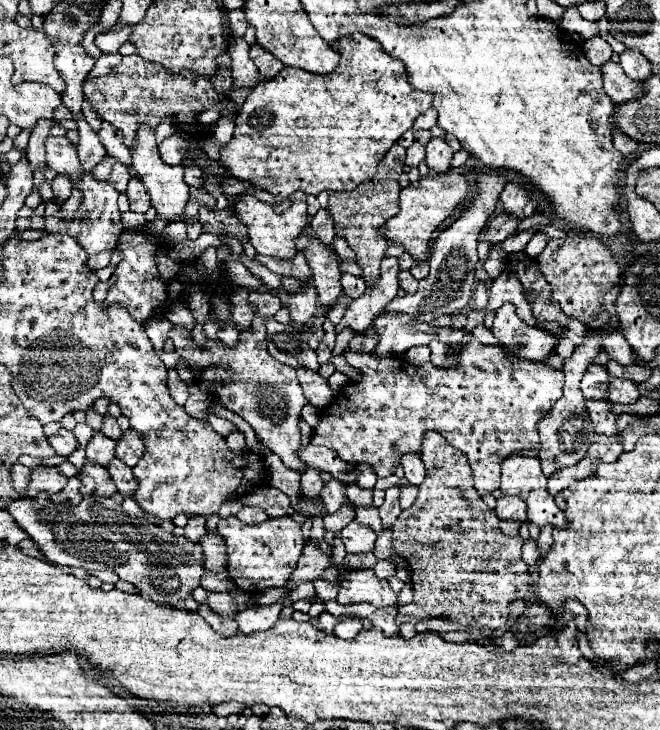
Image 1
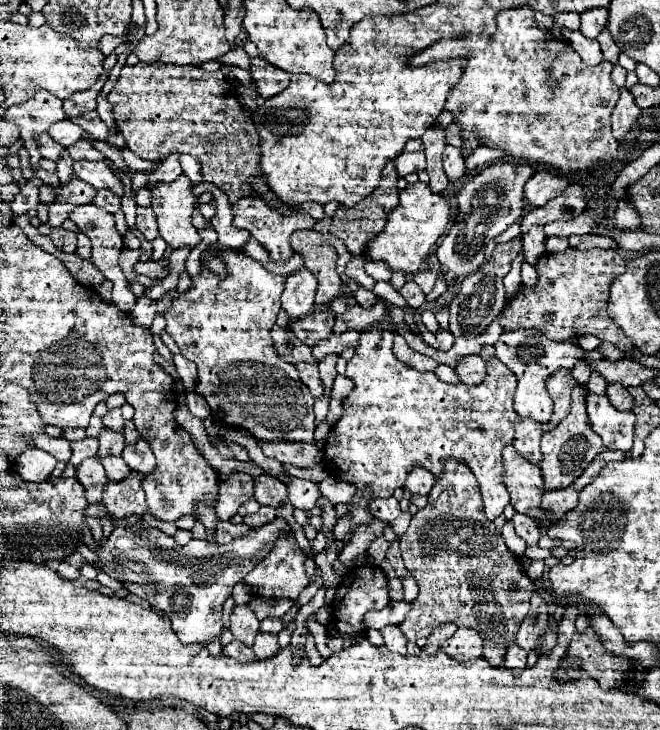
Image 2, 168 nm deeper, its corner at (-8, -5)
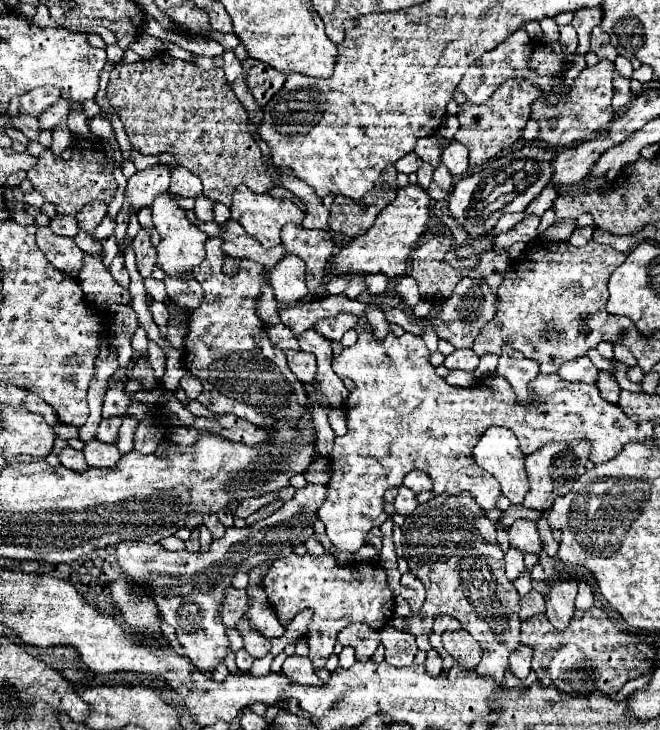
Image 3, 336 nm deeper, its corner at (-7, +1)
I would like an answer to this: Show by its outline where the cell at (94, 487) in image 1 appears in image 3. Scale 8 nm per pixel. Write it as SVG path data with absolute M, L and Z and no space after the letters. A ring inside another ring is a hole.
M65 447L59 455L59 461L61 465L65 465L67 469L75 469L75 471L85 471L87 469L87 463L83 459L83 451L75 451L71 447Z

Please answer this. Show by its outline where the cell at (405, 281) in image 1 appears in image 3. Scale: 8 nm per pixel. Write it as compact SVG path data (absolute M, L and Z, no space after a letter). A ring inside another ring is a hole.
M401 277L401 281L397 283L395 291L403 299L403 303L409 305L409 307L415 307L419 303L419 299L421 299L419 289L417 289L417 283L411 277Z

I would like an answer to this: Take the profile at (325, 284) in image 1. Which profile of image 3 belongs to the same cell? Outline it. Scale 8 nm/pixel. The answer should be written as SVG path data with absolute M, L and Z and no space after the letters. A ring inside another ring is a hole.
M291 223L291 225L283 227L281 241L283 241L283 247L287 253L293 253L307 263L305 283L311 293L317 293L317 289L323 287L325 269L327 269L329 257L335 251L329 231L305 229L301 225Z

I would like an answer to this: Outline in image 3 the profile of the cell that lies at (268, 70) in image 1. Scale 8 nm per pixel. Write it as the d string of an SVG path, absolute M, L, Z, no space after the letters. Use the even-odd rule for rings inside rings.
M247 59L243 63L243 75L247 81L247 89L251 91L259 107L265 107L265 103L283 87L287 77L283 71L275 71L263 61L255 59Z

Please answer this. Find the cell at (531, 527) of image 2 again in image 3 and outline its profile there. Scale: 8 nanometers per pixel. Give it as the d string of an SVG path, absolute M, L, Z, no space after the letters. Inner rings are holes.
M515 521L509 529L509 543L511 547L523 551L523 553L541 553L541 539L537 533L537 527L533 521Z

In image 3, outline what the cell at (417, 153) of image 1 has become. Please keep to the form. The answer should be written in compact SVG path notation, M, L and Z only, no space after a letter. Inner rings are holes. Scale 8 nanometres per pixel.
M407 153L403 159L399 159L399 163L395 163L397 171L399 173L405 173L405 175L415 173L419 169L419 165L421 165L421 159L415 153Z

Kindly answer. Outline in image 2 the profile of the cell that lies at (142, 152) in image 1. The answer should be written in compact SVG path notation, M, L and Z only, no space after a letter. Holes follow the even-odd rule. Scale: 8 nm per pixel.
M178 177L170 183L156 183L152 187L152 209L158 217L158 231L168 245L194 247L200 237L192 225L192 211L196 209L198 197L192 191L188 177Z

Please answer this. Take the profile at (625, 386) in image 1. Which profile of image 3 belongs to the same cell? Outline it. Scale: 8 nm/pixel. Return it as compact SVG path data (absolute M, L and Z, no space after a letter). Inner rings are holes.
M601 371L601 373L597 375L595 387L599 389L599 395L601 395L605 401L609 401L609 403L617 403L617 401L619 401L619 391L621 391L621 389L619 389L619 385L617 385L617 381L613 379L611 373Z

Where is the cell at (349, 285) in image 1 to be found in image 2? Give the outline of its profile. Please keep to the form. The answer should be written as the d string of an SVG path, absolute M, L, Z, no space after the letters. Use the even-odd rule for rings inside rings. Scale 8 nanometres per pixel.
M358 287L356 291L354 291L354 299L362 305L362 307L370 307L374 301L376 301L376 295L372 293L372 291L368 291L368 289L364 289L364 287Z

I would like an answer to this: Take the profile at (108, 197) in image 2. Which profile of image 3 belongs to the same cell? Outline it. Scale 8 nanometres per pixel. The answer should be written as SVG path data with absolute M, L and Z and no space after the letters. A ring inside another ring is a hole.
M87 203L87 205L75 215L75 219L77 219L81 231L91 233L91 231L101 223L101 219L105 217L105 213L107 213L107 205L105 205L105 203Z

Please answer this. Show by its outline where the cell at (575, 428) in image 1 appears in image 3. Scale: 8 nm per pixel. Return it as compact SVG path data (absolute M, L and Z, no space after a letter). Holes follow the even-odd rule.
M551 443L551 445L541 447L537 453L527 455L525 457L525 471L527 471L527 477L529 477L531 489L529 489L523 505L527 509L549 511L551 503L557 497L565 497L571 491L577 477L581 477L585 473L585 463L589 459L587 451L589 451L589 443L575 443L575 445Z

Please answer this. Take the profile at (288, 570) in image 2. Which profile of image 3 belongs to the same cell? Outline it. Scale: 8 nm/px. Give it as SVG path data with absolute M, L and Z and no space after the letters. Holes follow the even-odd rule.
M291 553L289 557L283 557L279 561L275 561L269 569L269 573L263 579L269 603L273 605L279 621L283 627L287 627L295 615L299 615L303 609L311 609L313 617L309 627L307 627L307 639L309 647L309 659L315 661L313 667L315 669L323 669L329 655L333 653L335 643L337 643L337 633L351 625L351 623L367 623L371 629L383 629L389 619L393 617L393 593L387 585L387 575L385 569L379 563L353 563L353 567L349 565L339 565L335 561L333 555L323 553L319 557L313 557L309 553L305 555L295 555Z

